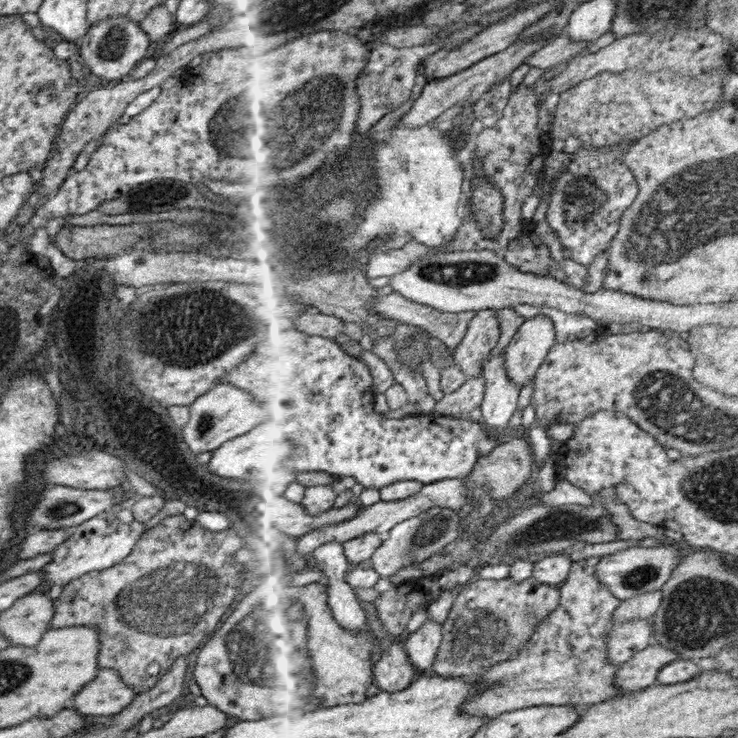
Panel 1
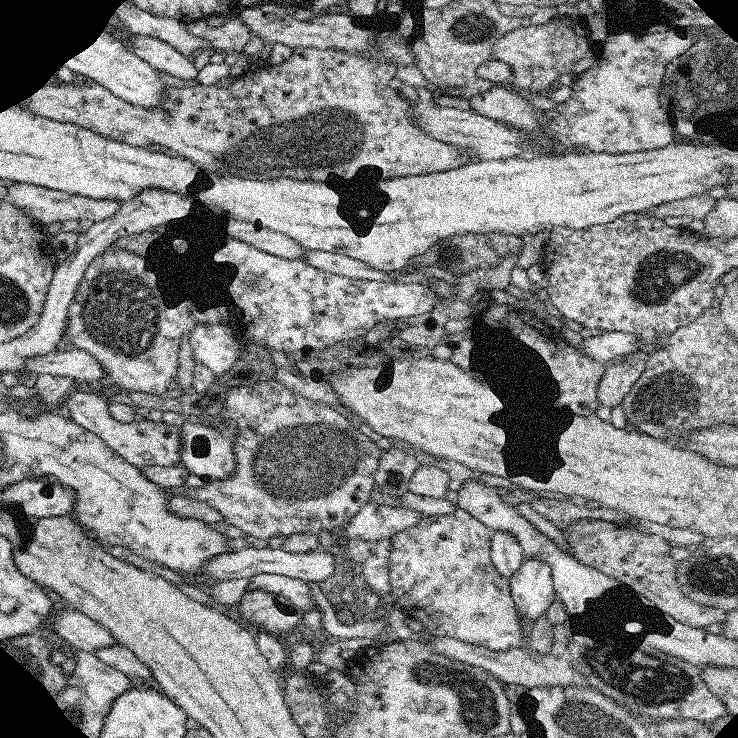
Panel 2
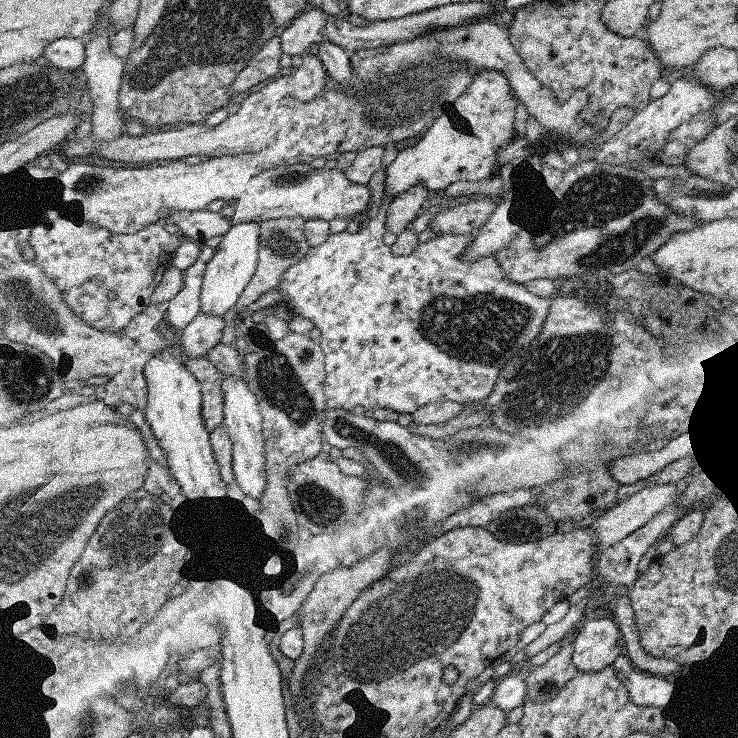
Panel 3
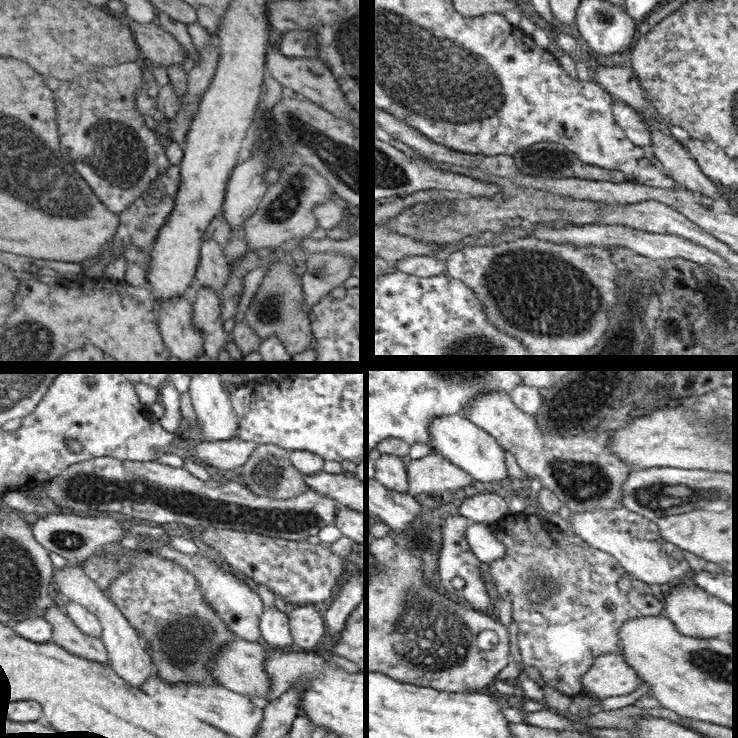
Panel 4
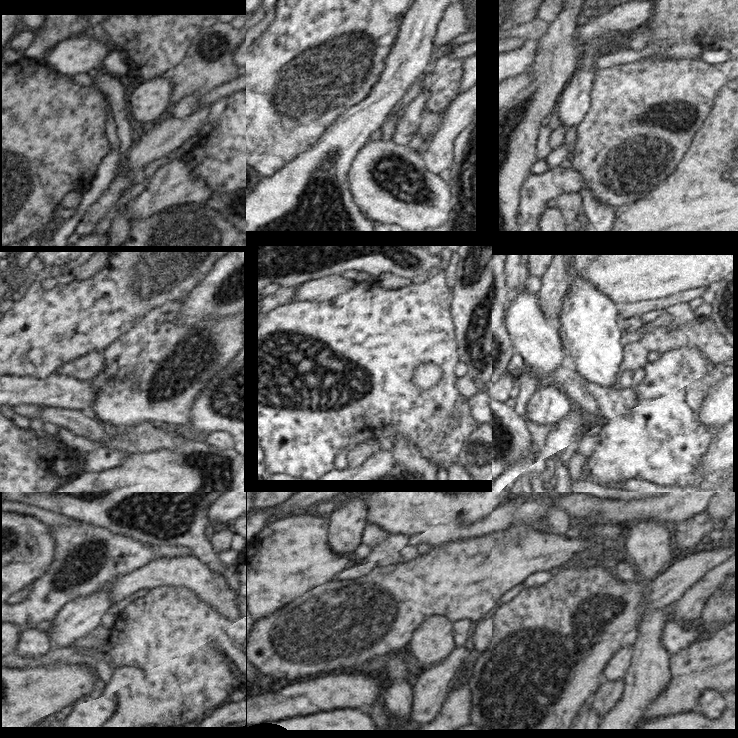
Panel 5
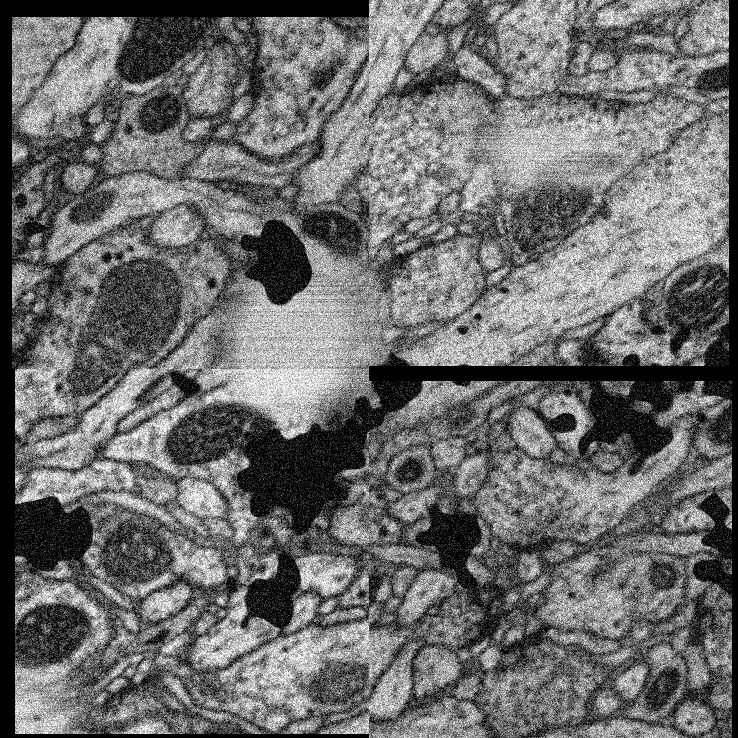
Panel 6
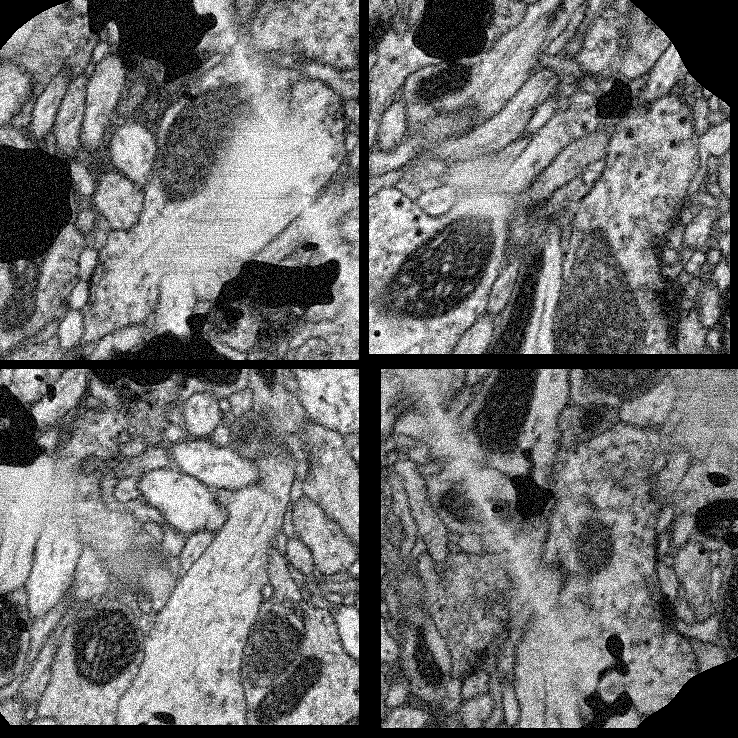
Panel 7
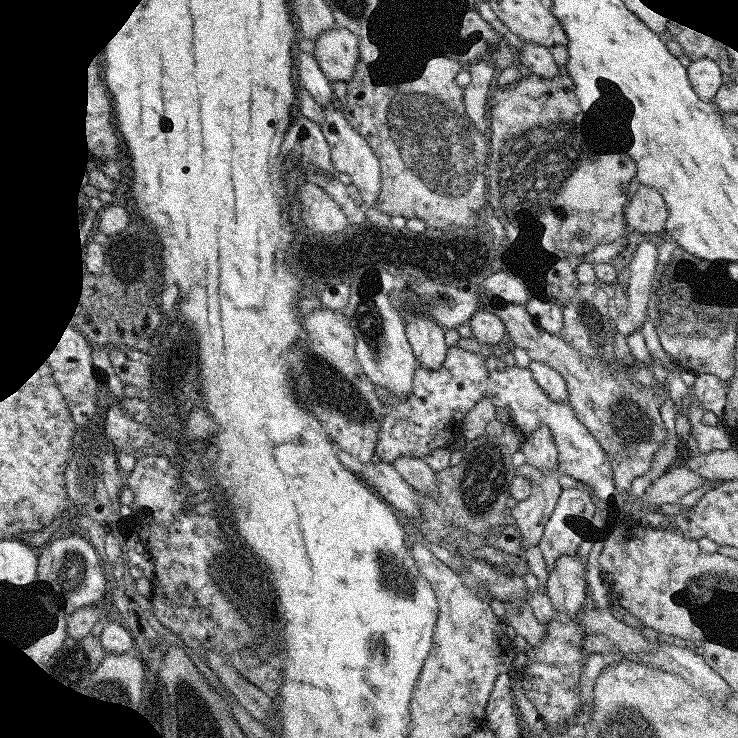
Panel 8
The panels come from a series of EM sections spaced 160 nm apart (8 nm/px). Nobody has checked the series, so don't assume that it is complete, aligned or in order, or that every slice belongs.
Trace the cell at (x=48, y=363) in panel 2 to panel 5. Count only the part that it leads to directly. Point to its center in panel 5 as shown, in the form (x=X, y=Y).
(x=231, y=505)

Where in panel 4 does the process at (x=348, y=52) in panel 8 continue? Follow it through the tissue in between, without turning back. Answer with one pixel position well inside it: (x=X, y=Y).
(x=694, y=613)

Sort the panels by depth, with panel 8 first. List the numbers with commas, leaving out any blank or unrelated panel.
8, 1, 4, 3, 5, 7, 6, 2

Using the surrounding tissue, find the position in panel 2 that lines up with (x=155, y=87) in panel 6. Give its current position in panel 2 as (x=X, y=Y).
(x=497, y=3)

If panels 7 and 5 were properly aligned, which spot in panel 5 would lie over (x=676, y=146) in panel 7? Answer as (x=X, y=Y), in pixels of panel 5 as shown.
(x=2, y=336)

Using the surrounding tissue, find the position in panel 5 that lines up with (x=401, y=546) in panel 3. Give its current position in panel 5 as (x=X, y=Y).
(x=329, y=161)

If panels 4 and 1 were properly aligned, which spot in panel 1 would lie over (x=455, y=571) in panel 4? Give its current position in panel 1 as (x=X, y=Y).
(x=247, y=589)

